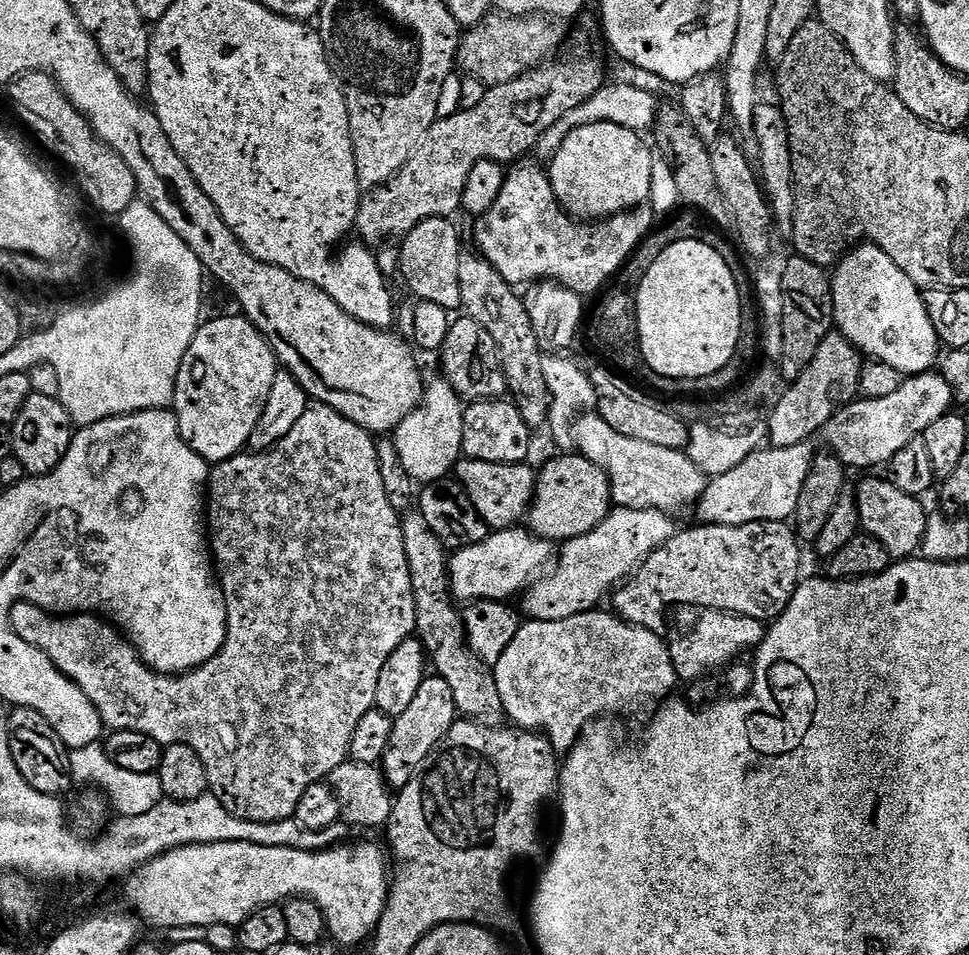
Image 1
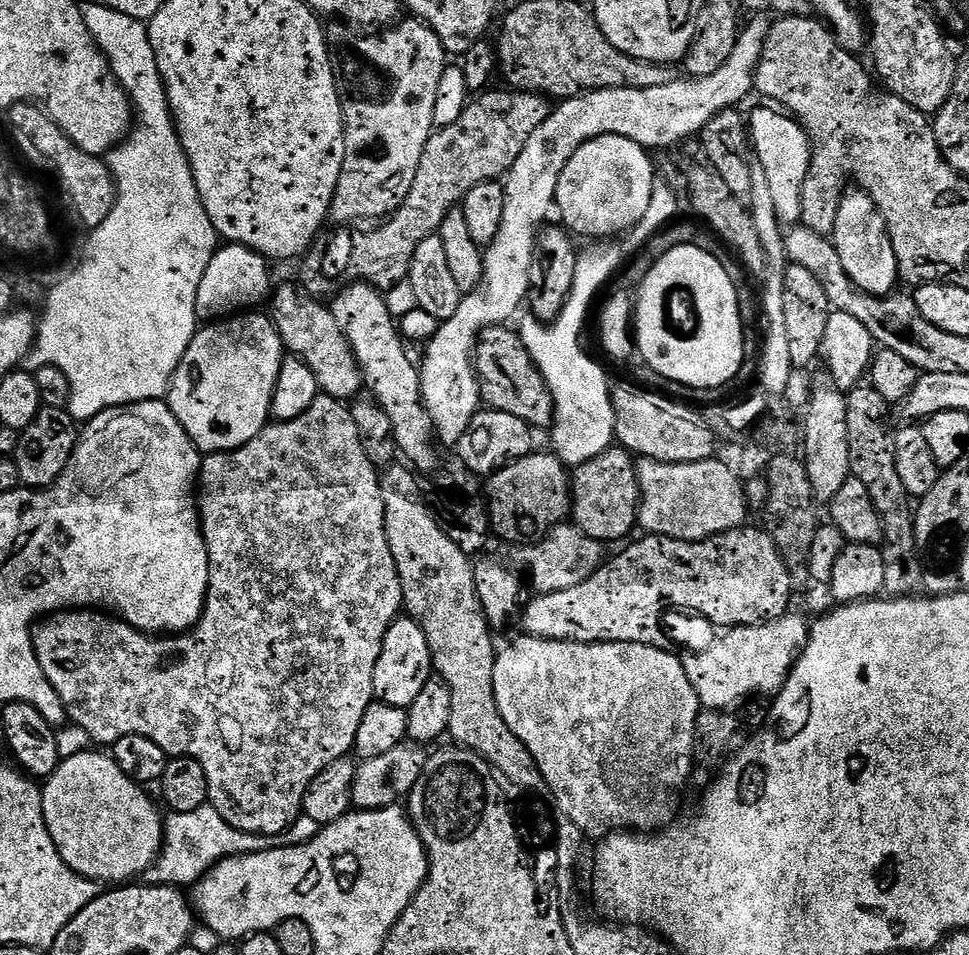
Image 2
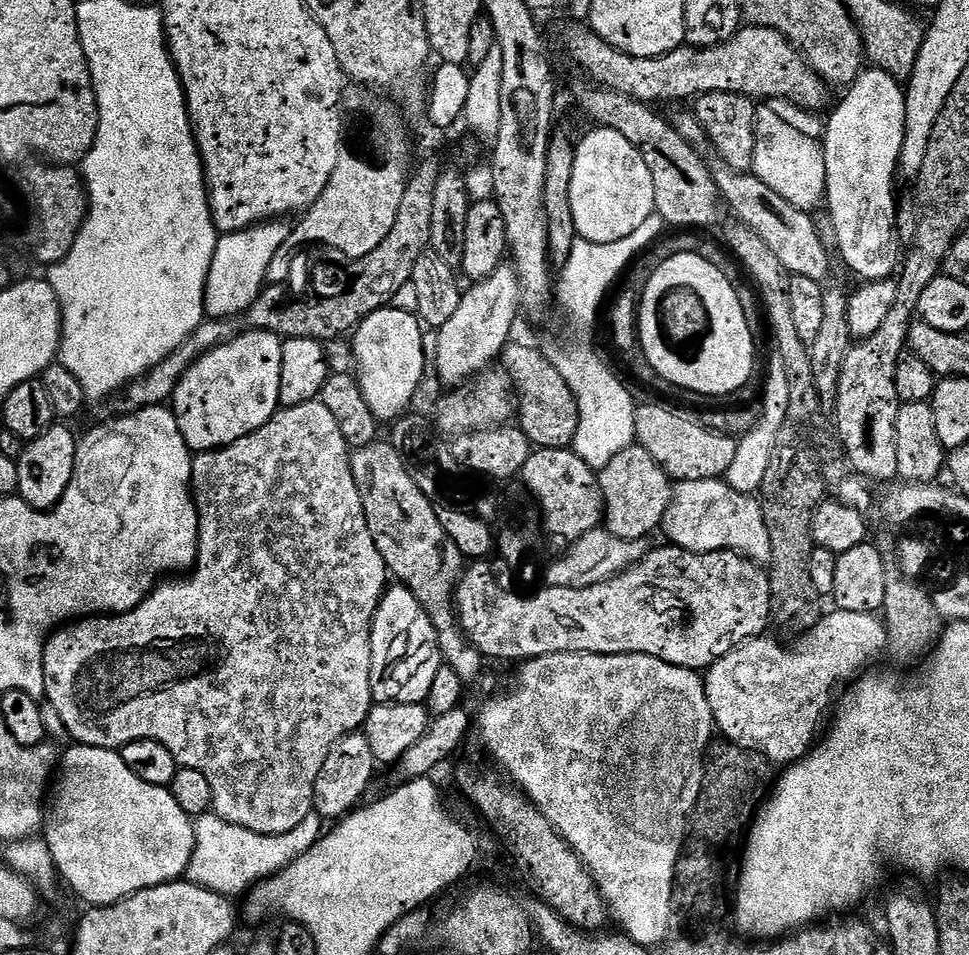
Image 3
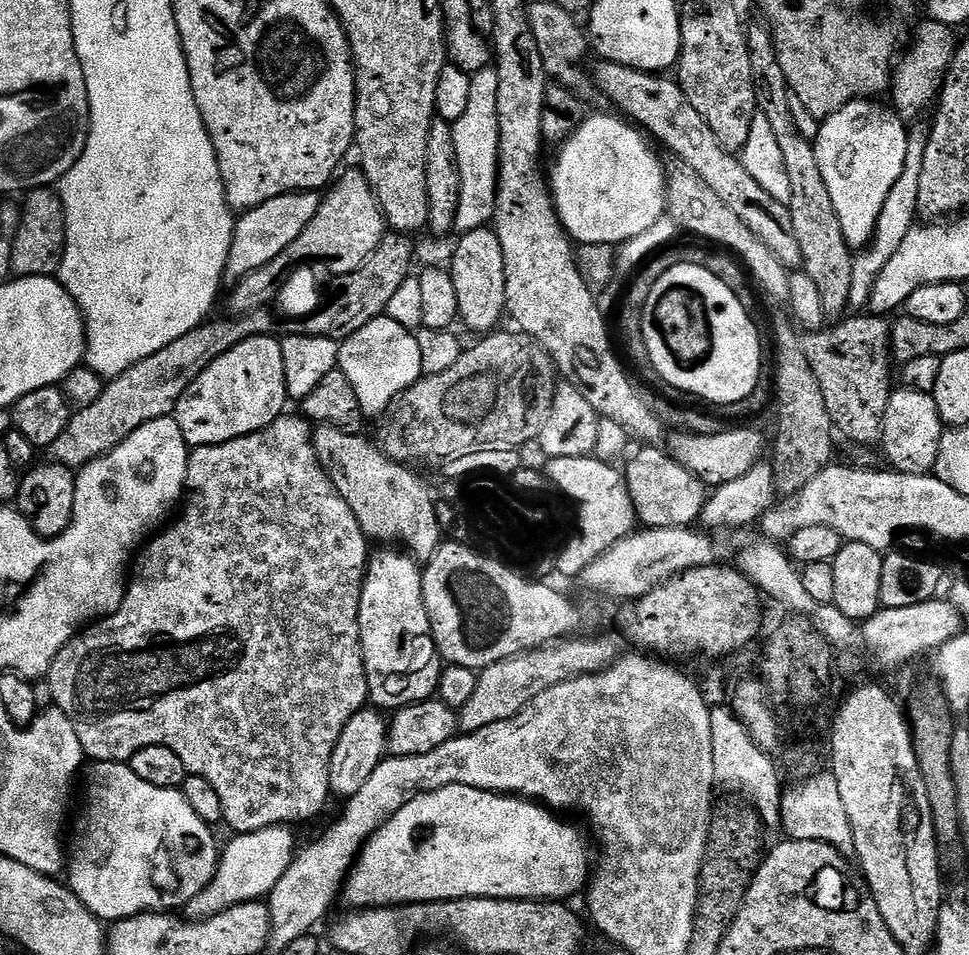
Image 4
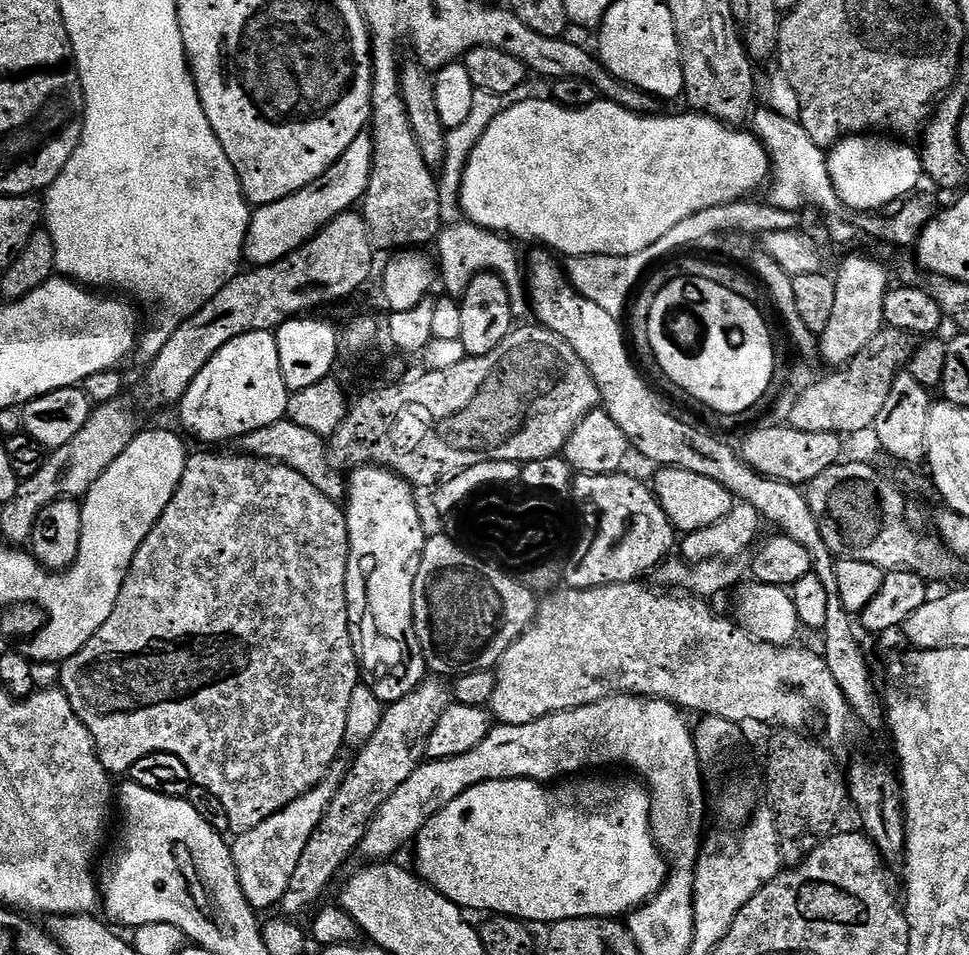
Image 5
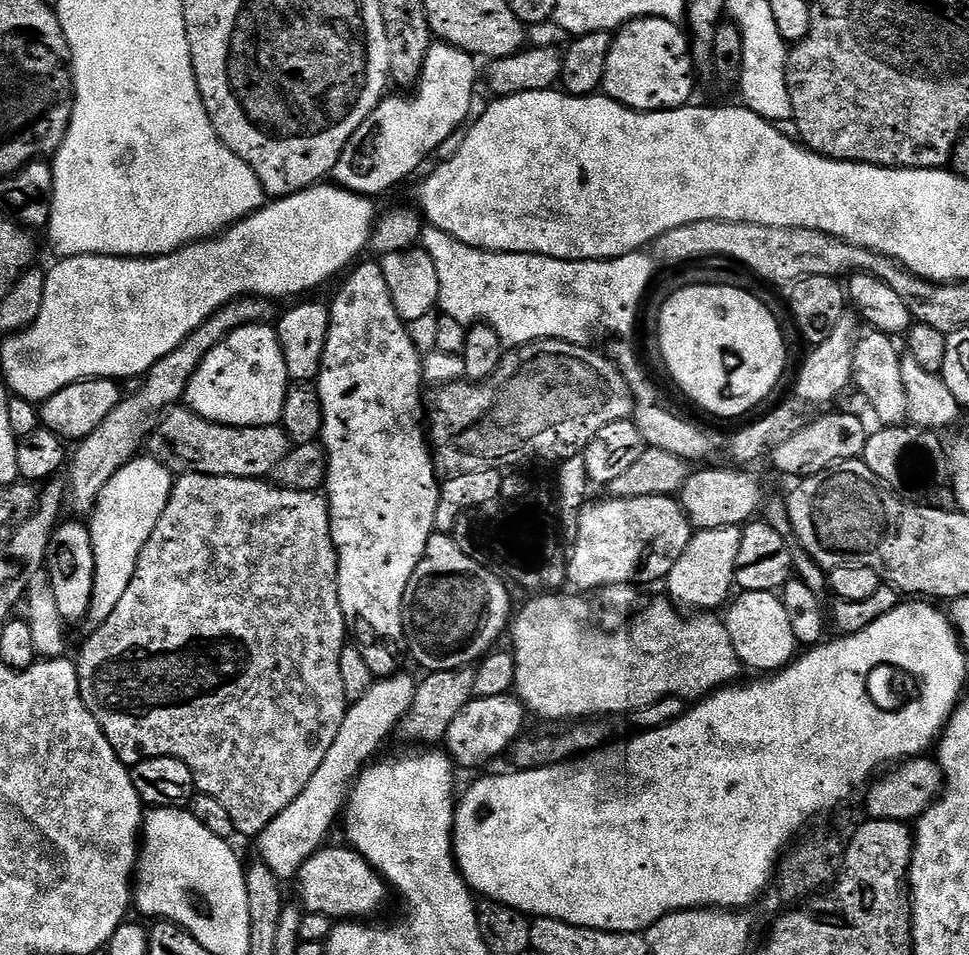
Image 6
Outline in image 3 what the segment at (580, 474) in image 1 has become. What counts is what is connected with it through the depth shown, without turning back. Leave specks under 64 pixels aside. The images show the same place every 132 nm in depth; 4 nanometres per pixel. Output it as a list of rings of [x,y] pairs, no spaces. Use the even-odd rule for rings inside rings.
[[[633,446],[622,450],[622,454],[610,458],[608,465],[599,469],[598,475],[606,509],[606,531],[614,534],[614,538],[643,540],[663,525],[674,484],[644,448]]]

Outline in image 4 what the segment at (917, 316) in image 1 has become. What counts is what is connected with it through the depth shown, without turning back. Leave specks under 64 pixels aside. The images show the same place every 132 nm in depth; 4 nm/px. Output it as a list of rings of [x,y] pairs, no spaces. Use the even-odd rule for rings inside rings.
[[[872,98],[852,100],[842,106],[842,110],[827,116],[819,125],[820,133],[814,136],[818,170],[822,170],[822,178],[826,181],[826,190],[830,190],[830,199],[834,201],[838,222],[842,222],[842,234],[846,234],[846,242],[853,250],[864,250],[871,243],[886,198],[901,177],[903,166],[906,164],[909,125],[901,118],[899,112],[888,106],[883,108],[876,103],[880,102]]]

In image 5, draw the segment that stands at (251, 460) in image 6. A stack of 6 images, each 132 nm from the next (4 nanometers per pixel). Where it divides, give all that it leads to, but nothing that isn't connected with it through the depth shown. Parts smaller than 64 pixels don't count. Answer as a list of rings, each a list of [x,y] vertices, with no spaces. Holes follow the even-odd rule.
[[[287,418],[274,422],[270,426],[262,426],[262,430],[254,430],[250,434],[240,437],[238,441],[241,453],[257,456],[263,460],[275,460],[277,464],[285,464],[298,474],[302,474],[322,494],[333,498],[340,498],[346,492],[346,476],[341,469],[333,468],[328,458],[328,448],[325,437],[319,436],[313,430],[308,430],[303,426],[295,425]]]

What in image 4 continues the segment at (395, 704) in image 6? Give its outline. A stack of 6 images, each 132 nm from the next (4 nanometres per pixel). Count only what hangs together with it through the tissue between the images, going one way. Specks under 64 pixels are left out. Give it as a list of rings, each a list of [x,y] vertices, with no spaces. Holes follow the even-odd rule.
[[[276,825],[231,837],[228,846],[221,851],[219,866],[210,886],[186,905],[187,919],[193,922],[203,920],[242,902],[265,899],[285,876],[297,853],[298,843],[293,832],[287,825]]]

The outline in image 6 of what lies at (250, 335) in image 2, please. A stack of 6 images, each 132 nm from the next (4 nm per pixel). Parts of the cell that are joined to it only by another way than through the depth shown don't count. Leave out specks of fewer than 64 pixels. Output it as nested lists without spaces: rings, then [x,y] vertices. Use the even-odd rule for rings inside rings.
[[[267,323],[246,324],[234,331],[198,366],[184,392],[187,407],[215,424],[239,428],[279,425],[290,389],[286,362],[275,327]]]

